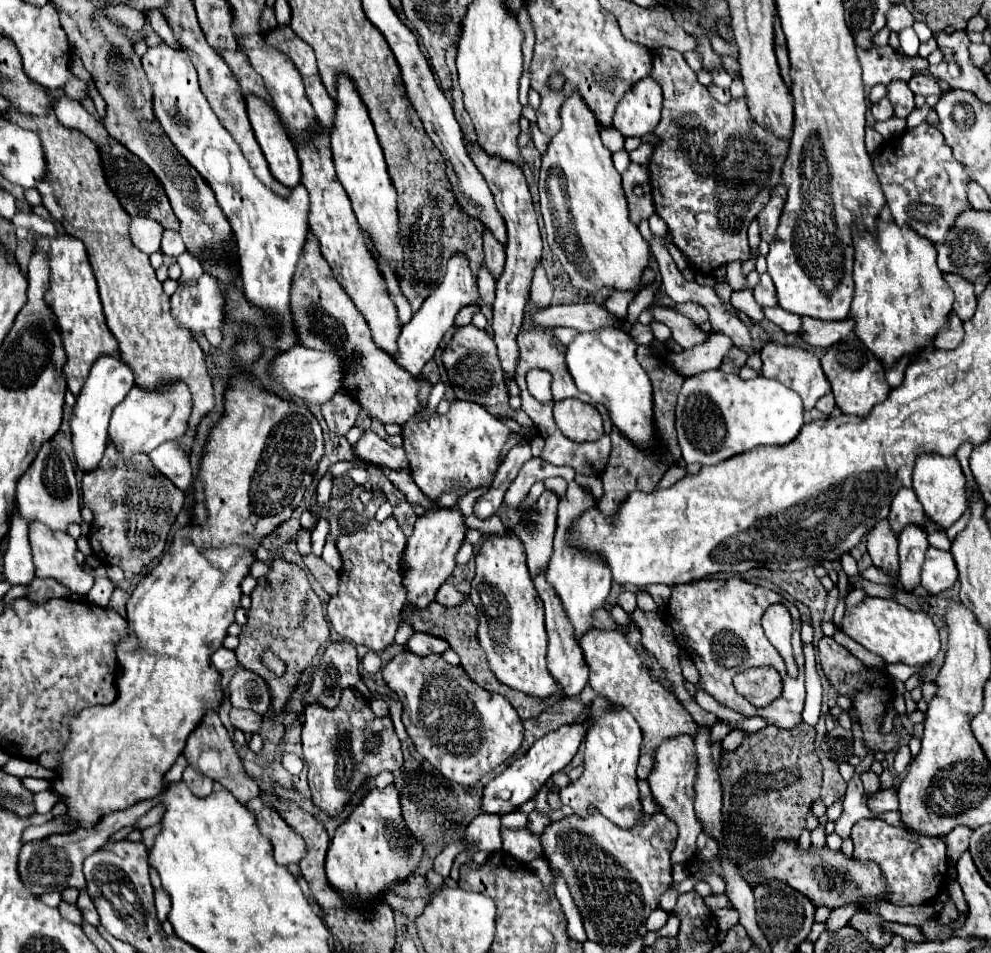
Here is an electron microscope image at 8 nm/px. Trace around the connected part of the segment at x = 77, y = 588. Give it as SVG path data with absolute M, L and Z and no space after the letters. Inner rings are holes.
M33 522L33 526L29 526L29 544L31 544L33 564L37 568L37 576L39 578L55 578L55 580L63 582L65 586L69 586L73 594L87 596L87 592L93 586L93 576L89 572L85 572L77 564L77 560L75 560L77 544L75 544L75 540L69 534L61 534L57 530L49 530L49 526L45 526L41 522Z

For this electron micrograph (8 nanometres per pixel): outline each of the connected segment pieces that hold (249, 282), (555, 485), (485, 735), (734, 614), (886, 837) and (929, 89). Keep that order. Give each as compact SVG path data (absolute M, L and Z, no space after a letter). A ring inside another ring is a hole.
M159 44L145 52L143 68L153 86L153 110L159 124L171 138L173 146L207 180L207 184L215 192L217 204L221 206L227 220L231 222L233 232L237 234L241 278L247 300L281 320L277 346L281 350L293 348L297 338L291 324L289 290L291 276L295 272L309 232L307 190L303 186L297 186L293 188L289 198L281 198L253 176L241 148L221 126L207 98L199 90L197 72L185 52L173 50L167 44Z
M547 478L545 480L545 490L551 490L557 496L563 496L565 490L567 490L567 482L563 478Z
M405 650L383 666L383 680L403 704L401 720L409 732L411 742L415 744L415 750L447 780L453 780L459 786L475 786L481 776L489 774L521 748L525 728L513 706L509 706L501 694L491 694L477 686L461 666L451 666L437 654L421 658Z
M727 578L727 580L697 580L681 586L671 588L671 600L665 612L665 618L669 620L675 640L679 648L691 656L699 670L699 686L713 696L719 704L725 708L731 708L733 712L739 712L743 716L761 716L767 720L767 724L773 724L777 728L793 728L801 722L801 712L805 704L805 662L803 662L803 644L799 638L801 630L801 618L799 610L779 596L773 590L767 590L763 586L755 586L741 578ZM783 602L793 618L793 636L791 646L793 652L797 652L797 666L799 666L799 678L789 678L785 672L783 658L773 650L771 642L765 638L761 630L761 616L767 610L767 606ZM753 666L773 666L783 680L783 692L779 698L775 698L765 708L755 708L749 700L745 700L733 686L733 676L749 670Z
M859 820L853 826L853 844L857 860L875 860L891 888L889 902L899 906L919 906L931 902L939 892L941 886L947 882L947 856L945 856L945 842L941 838L919 838L913 834L905 834L905 830L891 826L883 820Z
M917 74L917 76L913 76L907 84L909 84L909 88L913 90L913 94L923 94L923 96L935 94L935 96L941 96L941 90L939 90L937 82L935 82L933 78L929 78L929 76Z

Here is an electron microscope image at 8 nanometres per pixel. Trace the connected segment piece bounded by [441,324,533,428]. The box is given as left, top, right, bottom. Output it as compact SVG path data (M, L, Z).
M473 324L459 328L453 338L447 342L447 346L443 348L441 354L443 366L447 370L449 376L449 384L455 392L455 396L459 400L467 400L467 402L477 402L481 404L485 410L489 410L489 414L497 416L497 418L513 418L517 424L521 424L523 428L531 428L533 422L527 414L523 414L521 410L511 410L509 408L509 392L503 384L503 372L497 360L497 346L493 342L493 338L485 332L475 328Z

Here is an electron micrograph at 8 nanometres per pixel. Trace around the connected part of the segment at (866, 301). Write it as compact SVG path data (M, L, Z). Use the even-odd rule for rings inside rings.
M879 220L877 238L869 232L855 234L853 280L853 332L885 368L901 360L901 356L917 358L925 348L933 346L937 334L947 326L953 290L943 282L943 274L937 268L933 242L917 236L909 226L883 224Z

